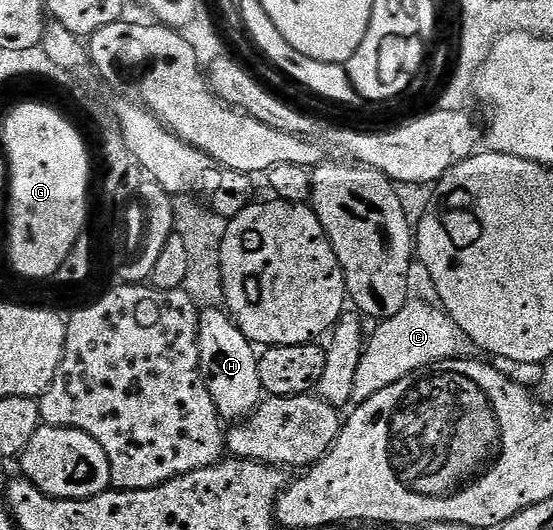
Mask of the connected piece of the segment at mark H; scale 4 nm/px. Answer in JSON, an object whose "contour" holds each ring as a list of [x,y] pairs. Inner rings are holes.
{"contour":[[[218,308],[204,309],[199,318],[201,373],[222,421],[244,422],[257,411],[263,399],[259,382],[259,352],[245,337],[243,330],[239,330],[228,311]]]}

